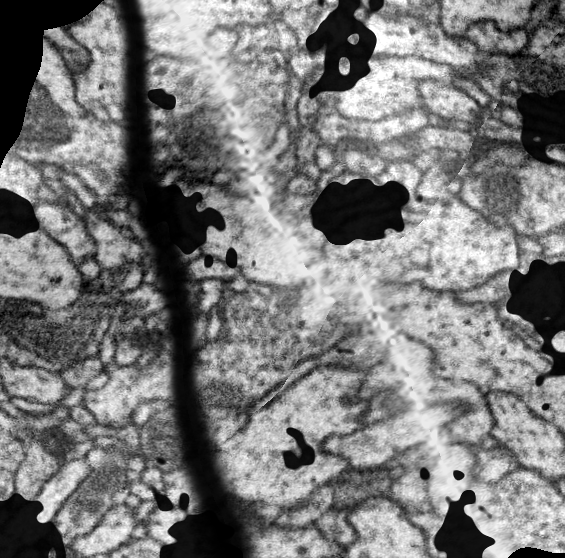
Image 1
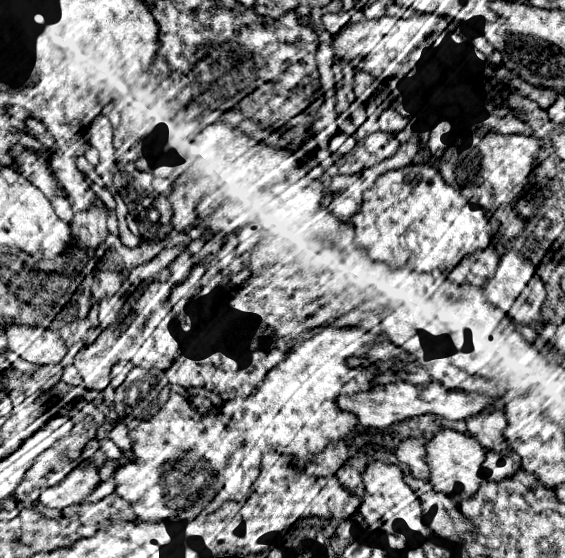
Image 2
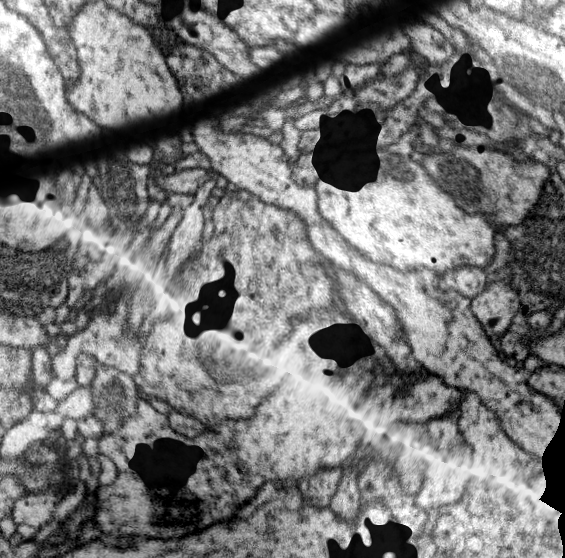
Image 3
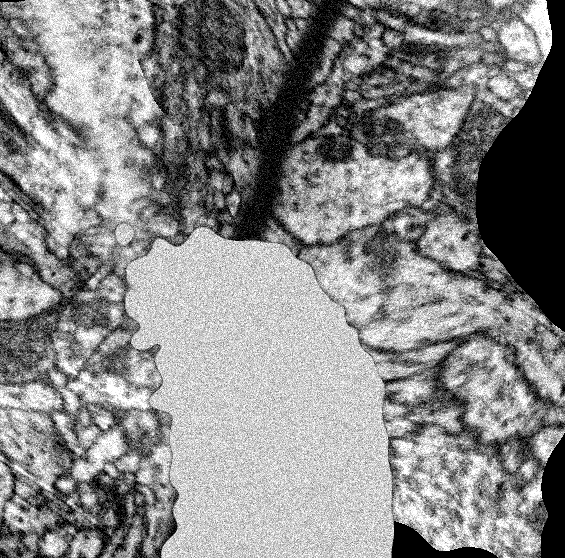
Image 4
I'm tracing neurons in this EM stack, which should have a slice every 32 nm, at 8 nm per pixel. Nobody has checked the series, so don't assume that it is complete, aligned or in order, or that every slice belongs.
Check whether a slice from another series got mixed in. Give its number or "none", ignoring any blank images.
none

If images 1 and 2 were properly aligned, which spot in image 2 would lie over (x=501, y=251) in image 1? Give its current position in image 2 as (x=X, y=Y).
(x=471, y=229)

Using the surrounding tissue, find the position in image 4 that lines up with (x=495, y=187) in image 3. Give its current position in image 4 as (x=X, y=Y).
(x=420, y=128)

